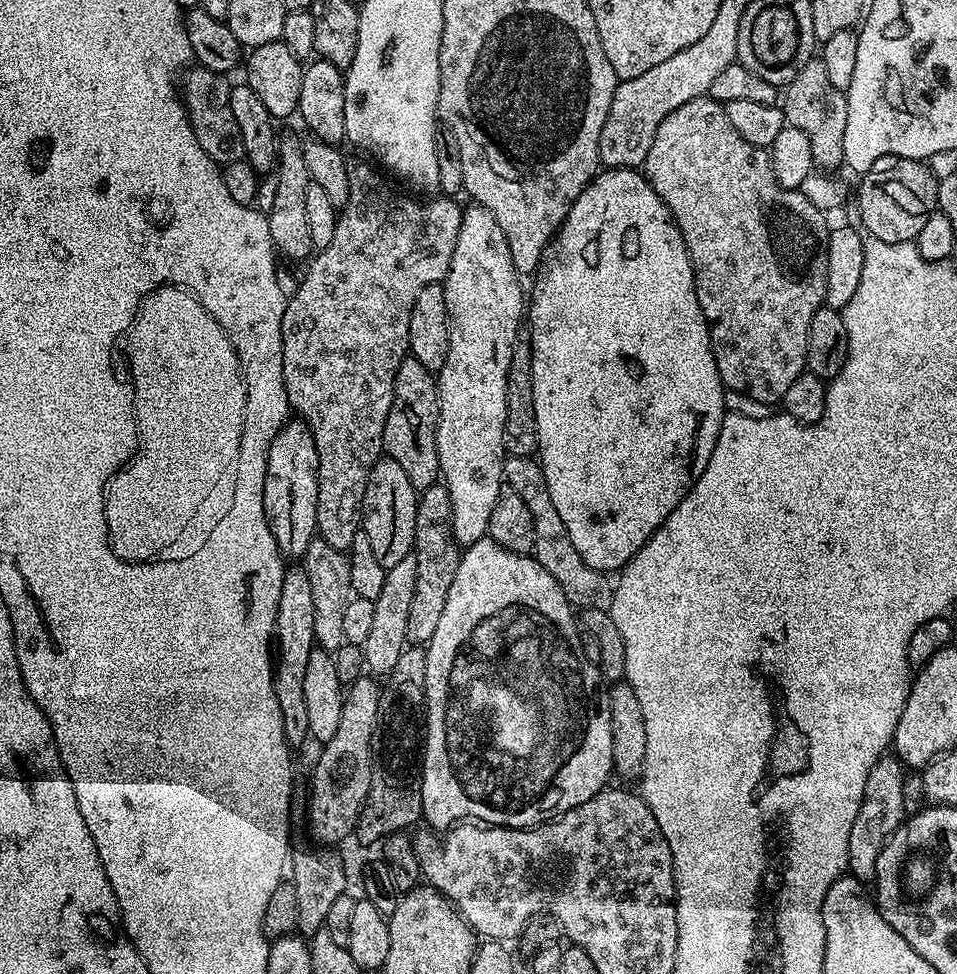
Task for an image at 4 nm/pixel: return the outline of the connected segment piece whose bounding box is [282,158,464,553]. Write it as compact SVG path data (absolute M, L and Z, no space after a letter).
M354 158L348 160L346 166L346 178L350 178L350 198L346 202L346 206L339 209L336 225L334 226L334 239L330 241L330 246L319 249L307 261L306 267L308 269L304 272L304 277L300 280L300 289L296 293L287 297L284 313L282 314L282 374L284 375L284 381L286 382L286 394L288 395L288 402L291 411L295 413L299 419L305 420L308 424L308 429L312 431L312 437L314 438L314 446L318 450L318 482L320 483L320 489L318 490L318 514L316 515L316 530L319 539L325 540L330 546L334 546L337 552L347 553L348 548L354 542L354 534L358 534L362 531L362 512L361 508L364 502L364 495L366 494L366 482L370 478L370 470L374 467L380 459L382 459L382 453L384 452L384 427L386 426L386 418L390 414L390 406L392 405L392 395L394 394L394 378L398 374L398 366L402 366L404 357L409 355L408 350L408 331L410 330L410 310L414 310L414 301L418 299L418 294L421 290L426 290L426 286L431 284L439 284L443 281L444 277L448 275L450 270L450 262L454 258L454 246L458 242L458 234L460 233L460 227L462 227L462 218L464 213L461 205L456 205L457 201L452 198L439 198L440 200L428 200L423 204L420 200L411 200L408 196L403 196L400 192L395 192L374 169L373 165L369 163L367 159L354 160Z

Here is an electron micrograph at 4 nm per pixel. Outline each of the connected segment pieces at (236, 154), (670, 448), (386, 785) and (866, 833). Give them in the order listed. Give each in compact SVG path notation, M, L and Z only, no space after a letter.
M193 66L184 80L184 88L182 84L182 99L188 109L188 121L194 130L194 138L198 138L198 146L210 154L213 162L221 166L245 159L242 134L238 130L238 122L234 122L234 110L230 110L233 85L228 84L228 80L227 75Z
M609 168L593 176L592 181L582 190L582 194L578 195L574 206L570 207L570 214L565 218L564 224L557 228L555 237L549 241L534 280L536 280L536 285L530 288L530 299L526 304L526 323L532 332L532 393L534 394L534 422L536 423L538 459L546 474L546 486L550 490L550 498L554 502L554 507L558 509L562 523L566 525L566 534L570 534L570 542L574 542L574 550L578 550L578 554L582 554L582 562L586 562L586 566L605 574L612 574L628 564L630 558L634 558L634 554L638 554L642 550L642 546L648 544L648 539L655 536L656 531L664 526L664 521L671 517L678 502L682 498L686 498L686 494L694 486L694 482L698 482L702 470L706 470L706 462L710 462L710 453L714 450L714 442L718 442L718 430L726 415L724 407L726 389L724 383L720 381L718 366L714 362L708 323L702 314L702 306L698 306L696 271L692 269L692 259L688 253L684 235L681 234L680 227L672 216L672 211L668 209L666 202L662 202L662 198L658 198L658 194L654 194L654 190L648 179L644 177L643 171L634 168Z
M405 646L398 666L388 673L380 694L380 719L372 737L372 777L370 790L356 823L355 839L376 844L403 833L411 824L421 823L422 761L426 735L426 651L420 646Z
M885 754L870 770L870 778L866 778L864 800L860 803L858 818L854 818L854 826L850 826L850 850L848 851L848 872L861 882L868 882L875 877L879 866L879 855L882 854L888 839L900 829L906 819L902 802L902 782L905 773L902 765L895 755Z

